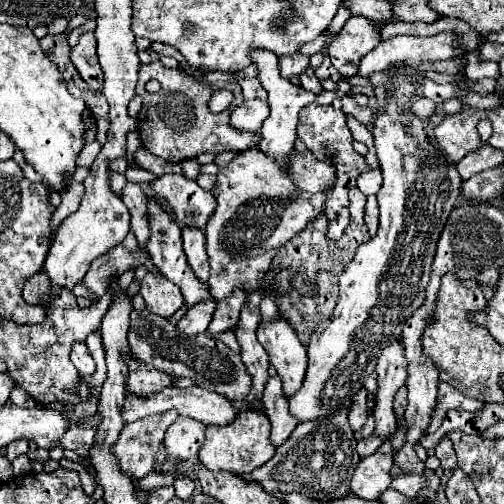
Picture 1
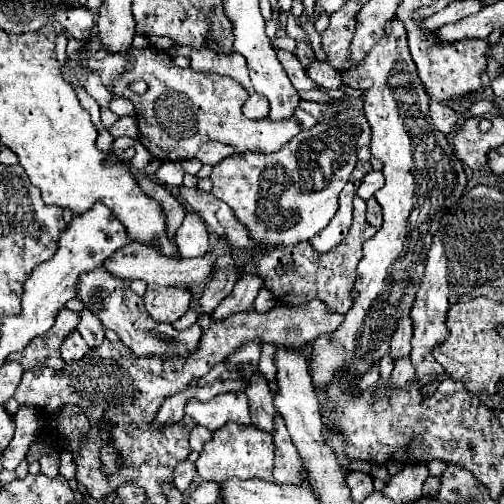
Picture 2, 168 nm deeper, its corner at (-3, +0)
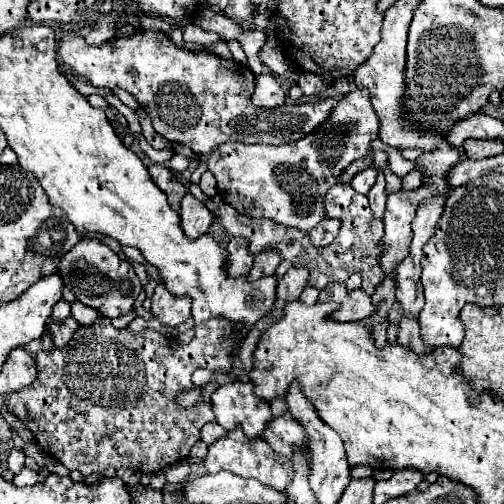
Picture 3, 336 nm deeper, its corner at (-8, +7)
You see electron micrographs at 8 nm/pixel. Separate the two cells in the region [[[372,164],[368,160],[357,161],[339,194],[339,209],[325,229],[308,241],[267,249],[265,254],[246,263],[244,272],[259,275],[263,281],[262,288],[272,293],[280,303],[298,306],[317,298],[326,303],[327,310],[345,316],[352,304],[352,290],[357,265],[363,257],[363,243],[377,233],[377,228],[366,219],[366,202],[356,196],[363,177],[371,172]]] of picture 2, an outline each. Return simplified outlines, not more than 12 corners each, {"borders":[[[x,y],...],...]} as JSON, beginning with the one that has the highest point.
{"borders":[[[357,161],[327,227],[311,237],[320,253],[334,250],[352,224],[356,191],[371,172]],[[355,196],[334,250],[310,240],[246,263],[280,303],[317,298],[345,316],[363,243],[377,228]]]}

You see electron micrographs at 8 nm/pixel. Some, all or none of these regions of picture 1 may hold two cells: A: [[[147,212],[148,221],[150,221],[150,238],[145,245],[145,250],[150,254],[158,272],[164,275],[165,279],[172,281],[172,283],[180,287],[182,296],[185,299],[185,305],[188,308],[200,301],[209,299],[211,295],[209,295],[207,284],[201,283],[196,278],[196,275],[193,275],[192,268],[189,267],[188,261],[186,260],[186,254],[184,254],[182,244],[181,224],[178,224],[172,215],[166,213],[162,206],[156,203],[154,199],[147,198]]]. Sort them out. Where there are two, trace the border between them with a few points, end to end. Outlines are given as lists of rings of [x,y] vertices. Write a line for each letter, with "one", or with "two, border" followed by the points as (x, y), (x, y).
A: one

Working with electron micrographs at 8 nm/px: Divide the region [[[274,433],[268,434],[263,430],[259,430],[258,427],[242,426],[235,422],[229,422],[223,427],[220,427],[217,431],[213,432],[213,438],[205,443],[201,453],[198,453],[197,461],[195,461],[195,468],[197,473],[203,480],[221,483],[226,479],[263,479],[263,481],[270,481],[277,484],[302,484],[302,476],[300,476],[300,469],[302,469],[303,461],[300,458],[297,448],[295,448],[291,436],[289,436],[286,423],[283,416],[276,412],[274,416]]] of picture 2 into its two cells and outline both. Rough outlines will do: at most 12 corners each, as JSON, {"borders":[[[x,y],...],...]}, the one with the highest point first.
{"borders":[[[274,416],[272,482],[302,484],[303,461],[283,416]],[[227,423],[194,464],[203,480],[272,482],[272,434]]]}

